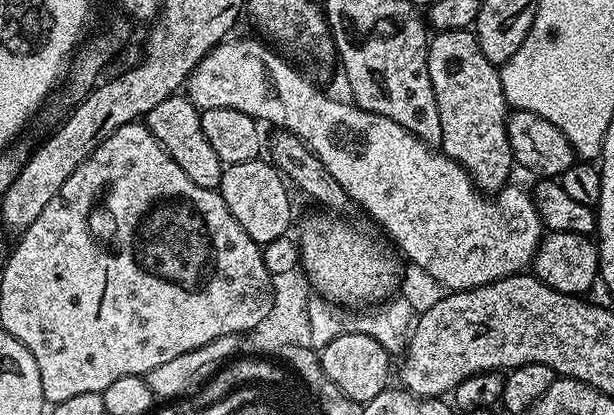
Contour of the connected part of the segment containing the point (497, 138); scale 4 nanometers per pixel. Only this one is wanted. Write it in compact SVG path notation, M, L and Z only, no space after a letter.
M466 28L436 32L428 41L428 65L442 122L439 147L444 155L465 168L481 192L499 192L509 183L514 161L508 137L510 105L502 90L497 65L482 54L475 31Z

